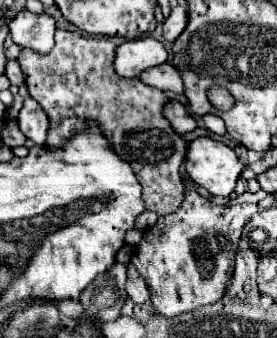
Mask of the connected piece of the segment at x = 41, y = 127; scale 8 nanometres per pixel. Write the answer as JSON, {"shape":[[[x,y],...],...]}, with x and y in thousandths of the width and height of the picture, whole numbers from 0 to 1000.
{"shape":[[[87,290],[87,314],[72,325],[65,367],[94,408],[108,408],[130,426],[166,426],[166,391],[173,391],[181,361],[159,325],[144,320],[144,308],[130,308],[130,296]]]}

